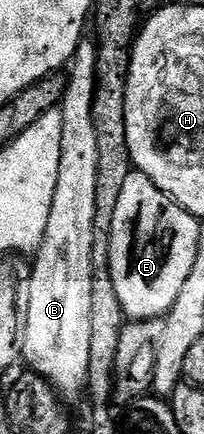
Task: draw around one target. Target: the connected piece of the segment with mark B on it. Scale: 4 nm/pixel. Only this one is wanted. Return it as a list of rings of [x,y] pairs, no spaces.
[[[82,41],[76,46],[62,106],[62,161],[58,165],[58,189],[54,189],[54,205],[50,205],[50,221],[46,221],[46,233],[42,245],[34,253],[31,262],[30,313],[26,317],[23,362],[31,370],[47,380],[61,396],[76,395],[85,390],[90,365],[90,281],[91,245],[94,233],[95,191],[98,185],[98,141],[94,133],[92,102],[96,88],[96,44]]]

